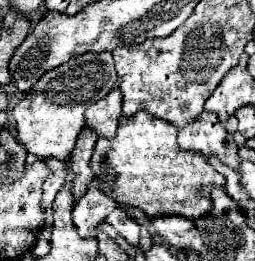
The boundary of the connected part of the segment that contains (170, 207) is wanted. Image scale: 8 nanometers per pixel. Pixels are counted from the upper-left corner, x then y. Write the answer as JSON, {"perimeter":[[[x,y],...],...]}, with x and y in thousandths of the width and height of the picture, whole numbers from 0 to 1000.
{"perimeter":[[[537,425],[514,448],[467,448],[467,494],[451,533],[388,533],[357,602],[365,678],[396,693],[404,724],[404,609],[435,632],[459,686],[427,724],[435,755],[467,785],[514,785],[569,824],[694,816],[749,847],[812,824],[827,801],[827,724],[882,724],[875,670],[851,663],[780,586],[718,579],[694,548],[694,487],[616,456],[576,425]]]}

